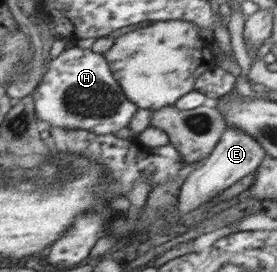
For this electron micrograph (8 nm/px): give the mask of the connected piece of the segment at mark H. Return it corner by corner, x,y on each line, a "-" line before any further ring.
75,43
50,62
47,73
31,96
41,125
81,129
95,135
115,135
121,128
128,127
137,112
137,105
125,96
104,54
80,49

